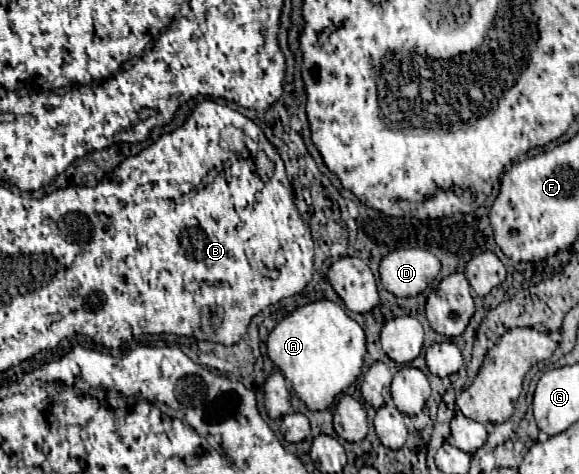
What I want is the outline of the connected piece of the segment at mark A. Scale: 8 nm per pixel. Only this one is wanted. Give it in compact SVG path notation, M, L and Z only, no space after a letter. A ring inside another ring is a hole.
M316 300L282 318L268 336L268 358L292 384L294 394L310 410L326 410L362 374L366 336L362 326L352 320L332 300Z

